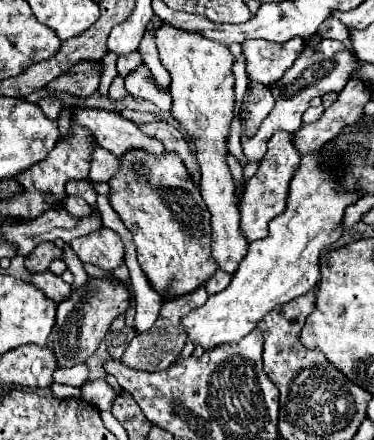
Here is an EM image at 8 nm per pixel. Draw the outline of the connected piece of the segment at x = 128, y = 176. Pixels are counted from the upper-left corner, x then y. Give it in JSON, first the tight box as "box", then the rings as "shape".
{"box":[109,150,217,298],"shape":[[[131,150],[121,160],[121,168],[117,176],[109,180],[111,194],[109,202],[133,234],[137,246],[137,260],[141,270],[145,272],[149,284],[161,294],[161,298],[181,298],[181,294],[191,294],[193,290],[207,284],[211,274],[217,272],[217,262],[211,256],[211,226],[209,226],[209,212],[199,194],[199,188],[191,182],[191,176],[177,154],[163,154],[155,156],[145,150]]]}

